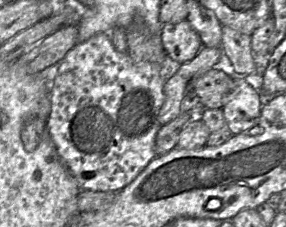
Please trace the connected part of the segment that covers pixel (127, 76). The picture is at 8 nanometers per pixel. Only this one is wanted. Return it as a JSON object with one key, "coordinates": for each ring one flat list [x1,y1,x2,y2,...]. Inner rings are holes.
{"coordinates":[[98,33,77,43,60,61,56,78,51,84,51,111,47,130,60,159,81,190,120,191,157,156,155,140,162,127,158,114,165,99,164,85,159,64,135,62,128,53,118,52,110,33]]}

